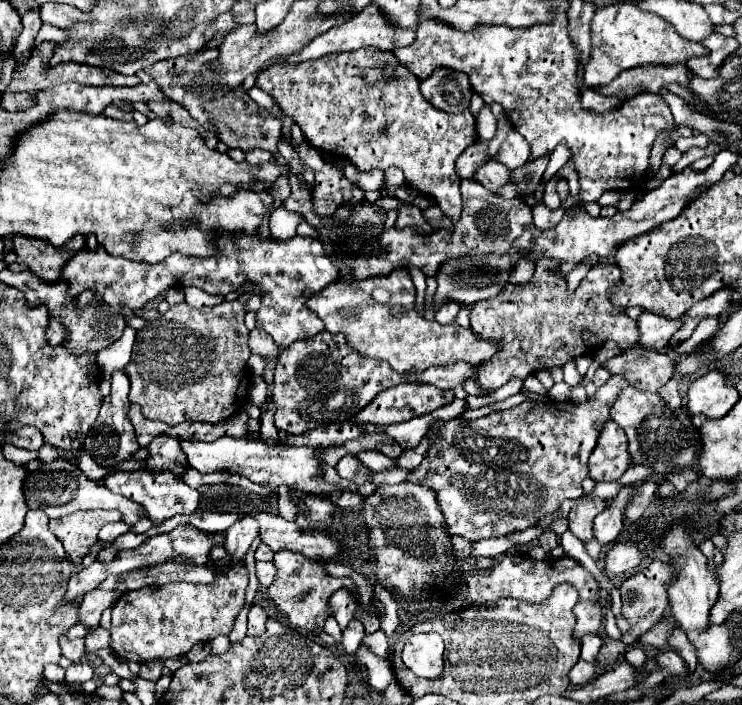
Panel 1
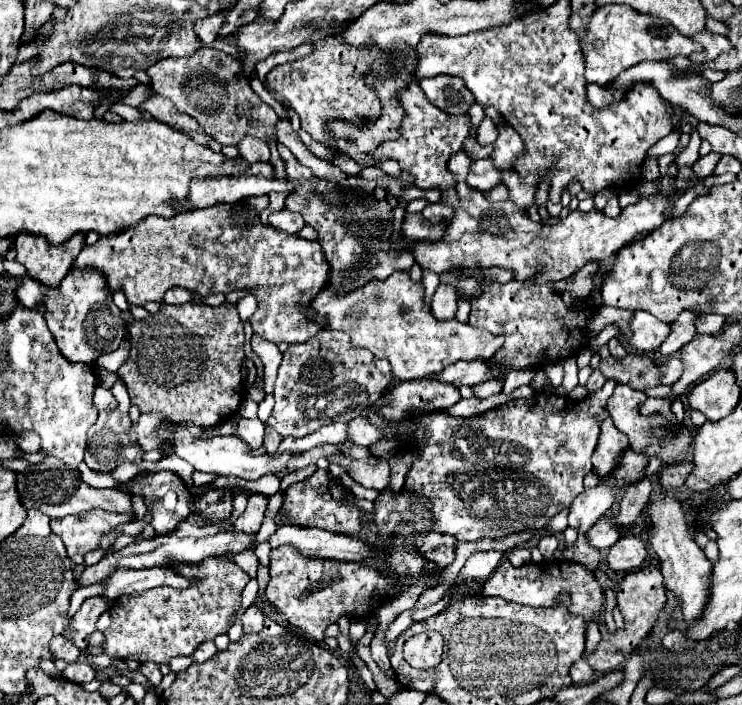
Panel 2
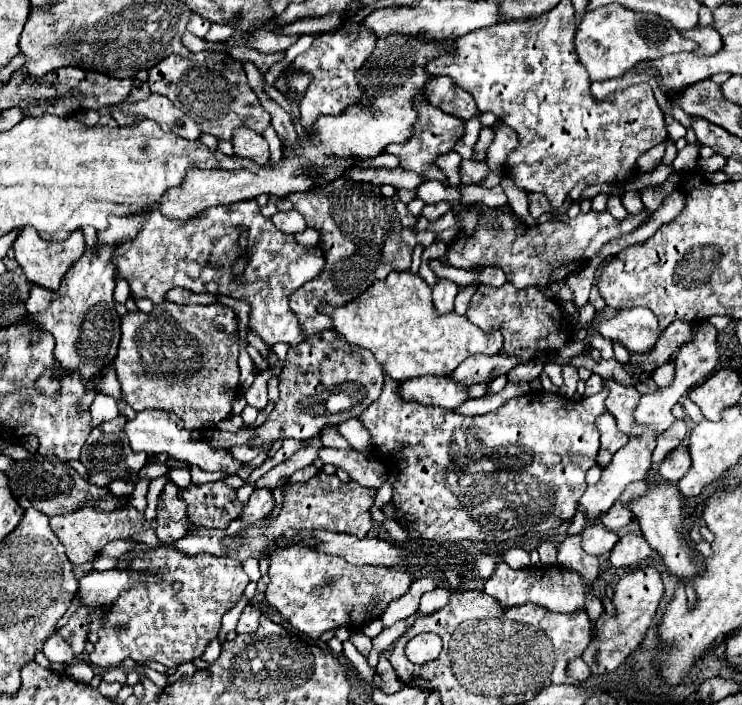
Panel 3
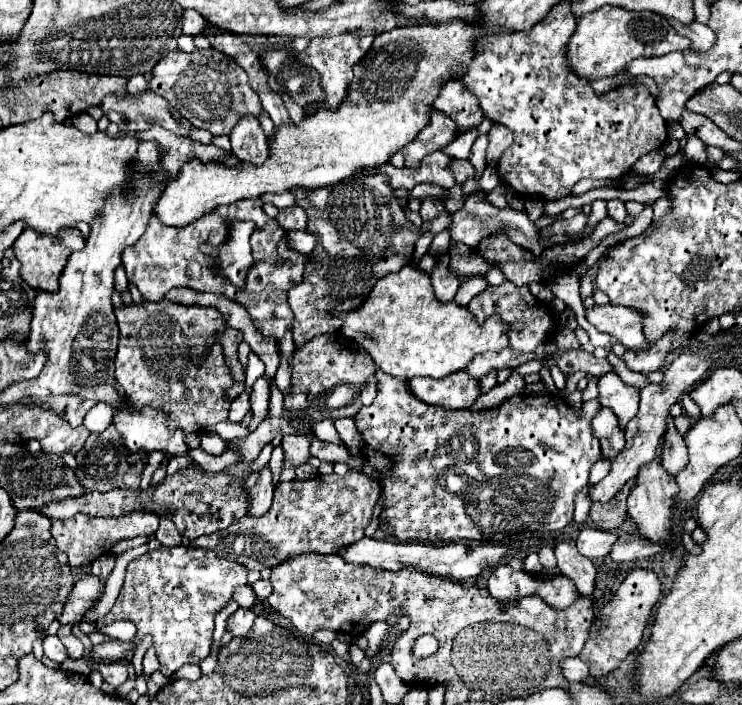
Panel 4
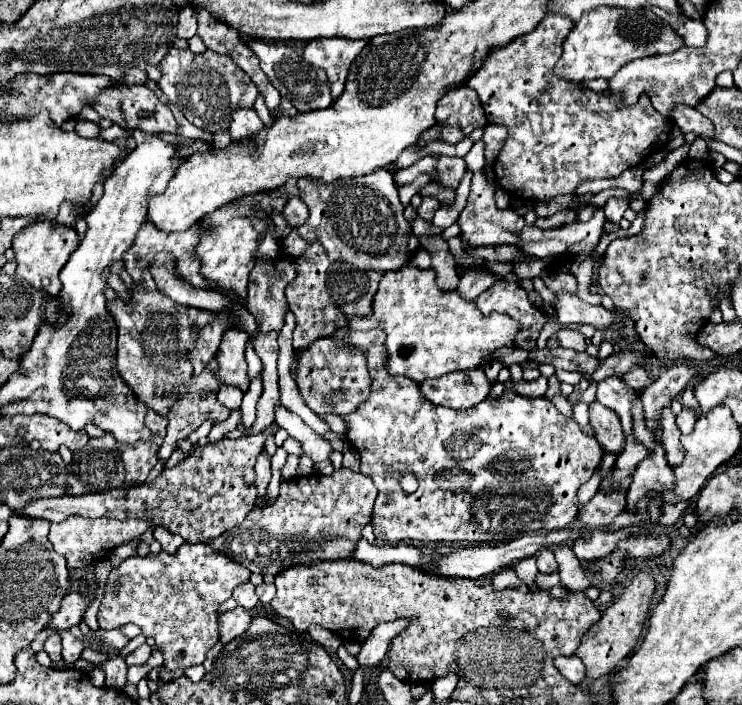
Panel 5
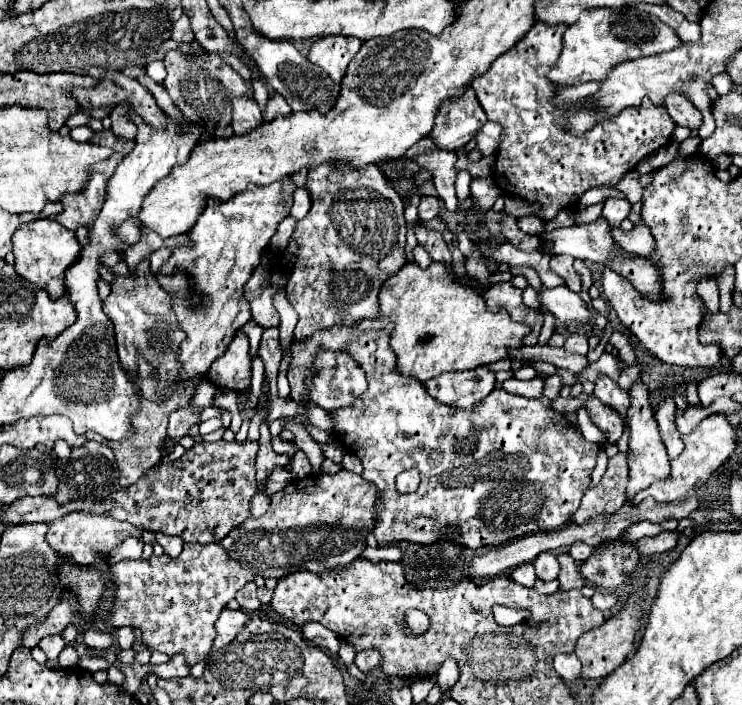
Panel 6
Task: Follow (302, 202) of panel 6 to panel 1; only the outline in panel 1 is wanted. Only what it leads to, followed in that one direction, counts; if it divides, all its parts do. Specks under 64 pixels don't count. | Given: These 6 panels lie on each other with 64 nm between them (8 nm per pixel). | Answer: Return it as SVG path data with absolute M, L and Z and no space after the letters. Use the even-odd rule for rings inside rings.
M284 206L270 214L270 234L274 240L288 240L296 236L296 228L302 222L302 216L288 212Z

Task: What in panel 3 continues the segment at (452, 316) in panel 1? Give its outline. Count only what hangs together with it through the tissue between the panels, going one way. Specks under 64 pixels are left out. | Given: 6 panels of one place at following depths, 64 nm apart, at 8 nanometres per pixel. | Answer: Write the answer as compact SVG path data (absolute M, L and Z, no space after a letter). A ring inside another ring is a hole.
M438 278L436 284L432 286L434 306L436 306L440 312L450 312L450 310L454 308L454 298L456 298L458 290L460 290L460 288L458 288L452 280Z

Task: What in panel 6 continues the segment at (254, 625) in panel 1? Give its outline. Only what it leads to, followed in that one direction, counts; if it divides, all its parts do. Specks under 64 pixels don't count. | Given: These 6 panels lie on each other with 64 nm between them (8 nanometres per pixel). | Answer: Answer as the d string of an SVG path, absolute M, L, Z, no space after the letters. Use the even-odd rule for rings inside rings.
M224 608L224 612L220 614L220 618L216 620L216 640L212 644L212 650L220 650L230 640L234 640L234 636L242 630L242 626L246 622L248 622L248 616L244 614L244 610Z

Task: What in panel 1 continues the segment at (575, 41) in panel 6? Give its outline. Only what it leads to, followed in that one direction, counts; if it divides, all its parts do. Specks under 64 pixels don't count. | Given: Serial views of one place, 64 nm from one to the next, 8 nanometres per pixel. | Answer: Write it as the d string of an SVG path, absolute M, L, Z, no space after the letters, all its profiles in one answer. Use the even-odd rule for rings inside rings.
M616 2L598 8L592 20L592 52L584 66L584 84L598 88L610 84L622 70L640 64L678 64L688 62L692 56L708 56L708 50L700 42L684 40L670 22L656 14L642 12L630 2Z

